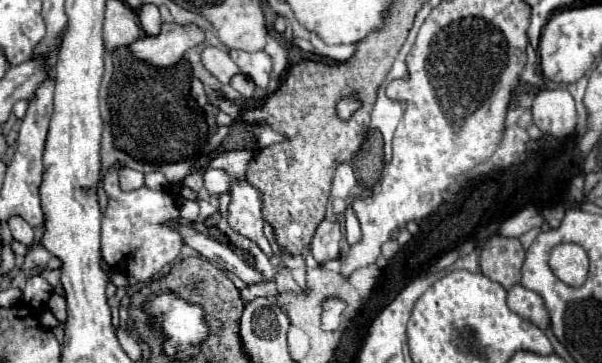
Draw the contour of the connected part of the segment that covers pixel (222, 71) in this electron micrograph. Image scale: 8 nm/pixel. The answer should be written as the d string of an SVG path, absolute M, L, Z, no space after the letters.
M205 47L201 57L203 57L203 65L205 65L221 83L229 83L229 81L239 73L239 67L231 61L231 57L227 55L227 51L223 51L223 49Z

